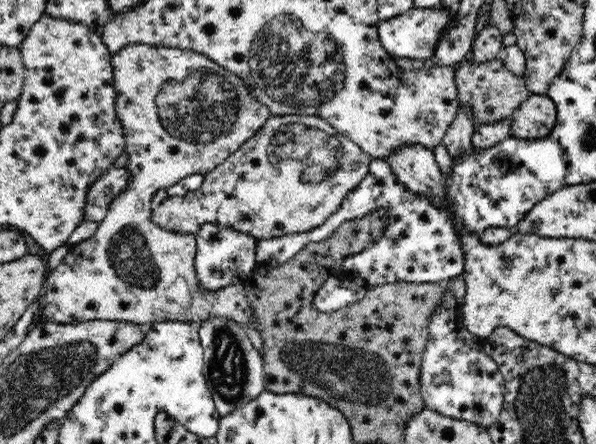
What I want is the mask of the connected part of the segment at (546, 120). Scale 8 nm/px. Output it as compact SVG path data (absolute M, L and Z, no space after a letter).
M531 93L508 119L511 137L527 141L543 140L556 126L557 108L548 95Z

